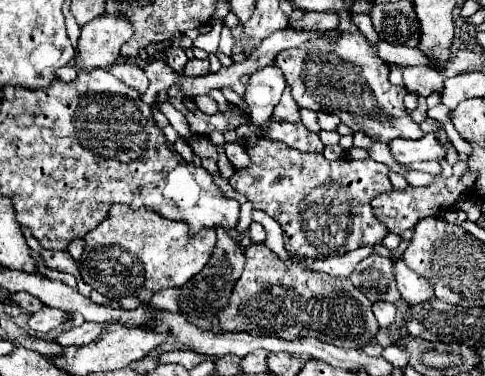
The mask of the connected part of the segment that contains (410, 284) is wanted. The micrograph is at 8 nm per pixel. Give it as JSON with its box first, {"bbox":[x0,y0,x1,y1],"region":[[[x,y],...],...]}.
{"bbox":[394,259,434,305],"region":[[[394,259],[394,275],[396,275],[398,291],[402,299],[408,301],[408,305],[422,303],[434,297],[432,285],[428,283],[428,279],[412,273],[412,269],[402,259]]]}

